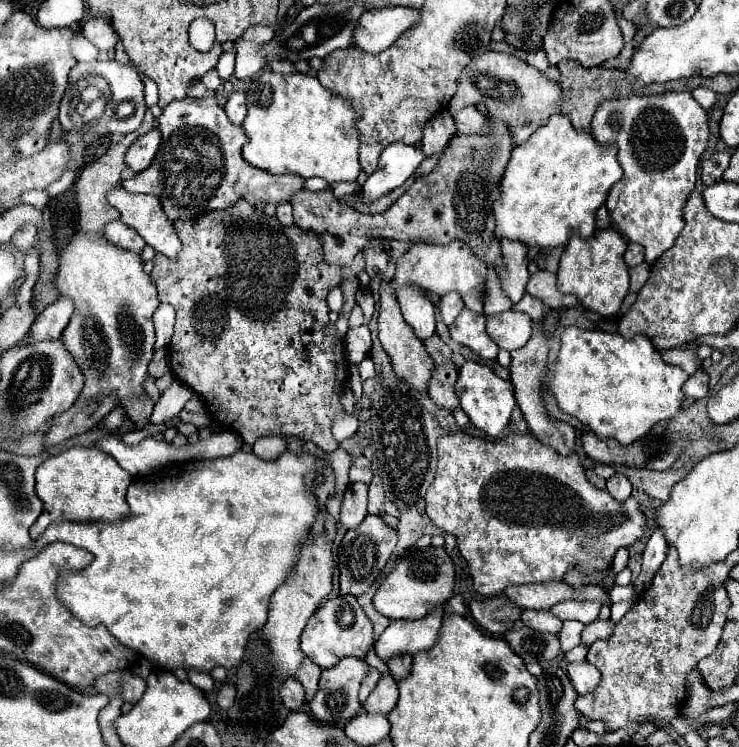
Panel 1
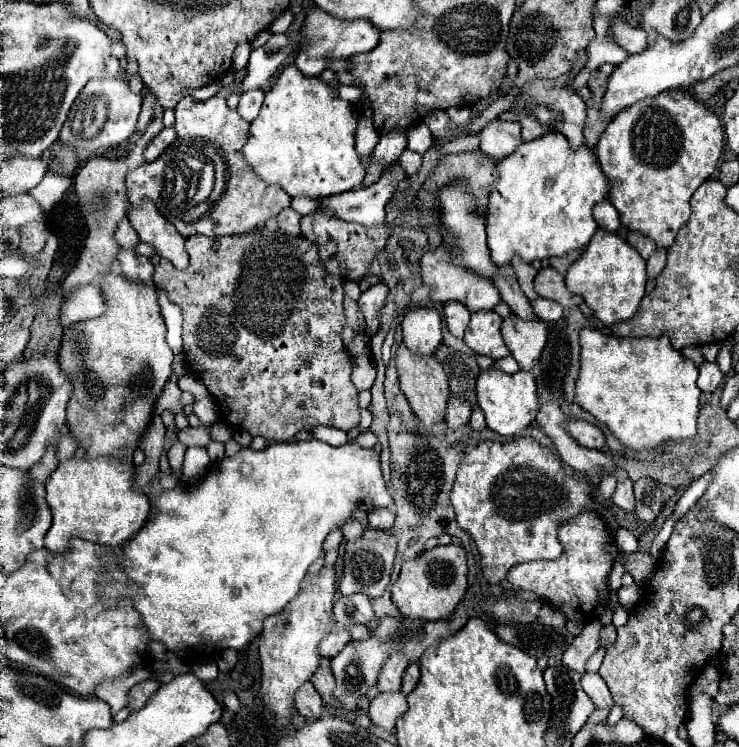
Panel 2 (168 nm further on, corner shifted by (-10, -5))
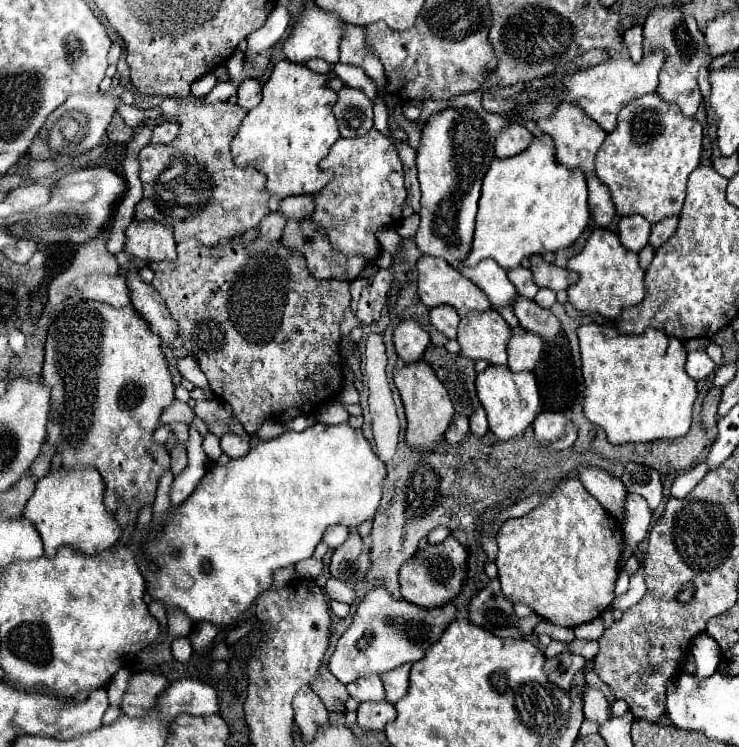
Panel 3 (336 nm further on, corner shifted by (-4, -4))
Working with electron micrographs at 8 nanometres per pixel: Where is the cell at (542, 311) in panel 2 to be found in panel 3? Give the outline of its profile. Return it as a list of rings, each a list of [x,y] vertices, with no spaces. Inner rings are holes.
[[[544,287],[544,289],[540,289],[540,291],[536,293],[534,301],[536,301],[540,307],[544,307],[544,309],[550,309],[550,307],[554,305],[554,301],[556,301],[556,293]]]

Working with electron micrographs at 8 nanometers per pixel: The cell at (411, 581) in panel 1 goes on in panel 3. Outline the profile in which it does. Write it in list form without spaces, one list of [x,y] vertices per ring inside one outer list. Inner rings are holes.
[[[448,535],[442,543],[430,545],[424,551],[418,551],[410,557],[400,569],[400,593],[402,599],[418,605],[418,607],[440,607],[458,595],[462,581],[466,577],[466,549],[464,545]]]

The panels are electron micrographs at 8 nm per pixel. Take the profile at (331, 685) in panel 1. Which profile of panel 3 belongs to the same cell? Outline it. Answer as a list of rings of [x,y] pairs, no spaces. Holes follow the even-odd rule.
[[[376,587],[368,591],[366,597],[360,601],[350,627],[346,629],[346,633],[336,645],[334,655],[330,657],[328,669],[338,681],[348,685],[362,675],[386,673],[390,669],[396,669],[398,665],[416,663],[418,659],[422,659],[426,649],[440,639],[442,631],[454,619],[454,613],[456,609],[452,603],[434,609],[424,609],[404,599],[394,599],[384,587]],[[360,643],[368,645],[360,647]]]

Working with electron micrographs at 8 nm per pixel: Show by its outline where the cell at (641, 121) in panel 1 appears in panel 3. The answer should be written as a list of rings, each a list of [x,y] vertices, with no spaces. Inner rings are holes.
[[[656,93],[626,105],[618,115],[616,129],[608,133],[596,155],[596,177],[610,189],[616,213],[620,217],[638,213],[650,223],[678,215],[688,175],[700,163],[702,139],[702,125],[694,117],[684,117],[678,105],[664,103]]]

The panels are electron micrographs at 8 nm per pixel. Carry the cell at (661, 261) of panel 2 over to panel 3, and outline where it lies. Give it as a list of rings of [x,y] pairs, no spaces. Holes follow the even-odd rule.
[[[670,215],[670,217],[654,223],[652,225],[652,233],[650,233],[650,245],[654,249],[658,249],[676,231],[676,225],[678,225],[678,215]]]

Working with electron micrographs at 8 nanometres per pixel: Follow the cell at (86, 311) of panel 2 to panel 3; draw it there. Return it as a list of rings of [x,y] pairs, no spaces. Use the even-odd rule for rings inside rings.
[[[92,275],[80,287],[84,301],[102,301],[112,307],[130,305],[130,289],[124,275]]]

